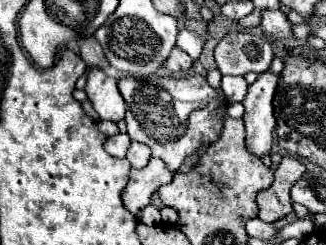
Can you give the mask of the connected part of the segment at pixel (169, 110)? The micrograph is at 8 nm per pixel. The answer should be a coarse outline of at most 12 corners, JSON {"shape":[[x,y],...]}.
{"shape":[[153,75],[119,91],[127,135],[169,171],[221,135],[201,75]]}

